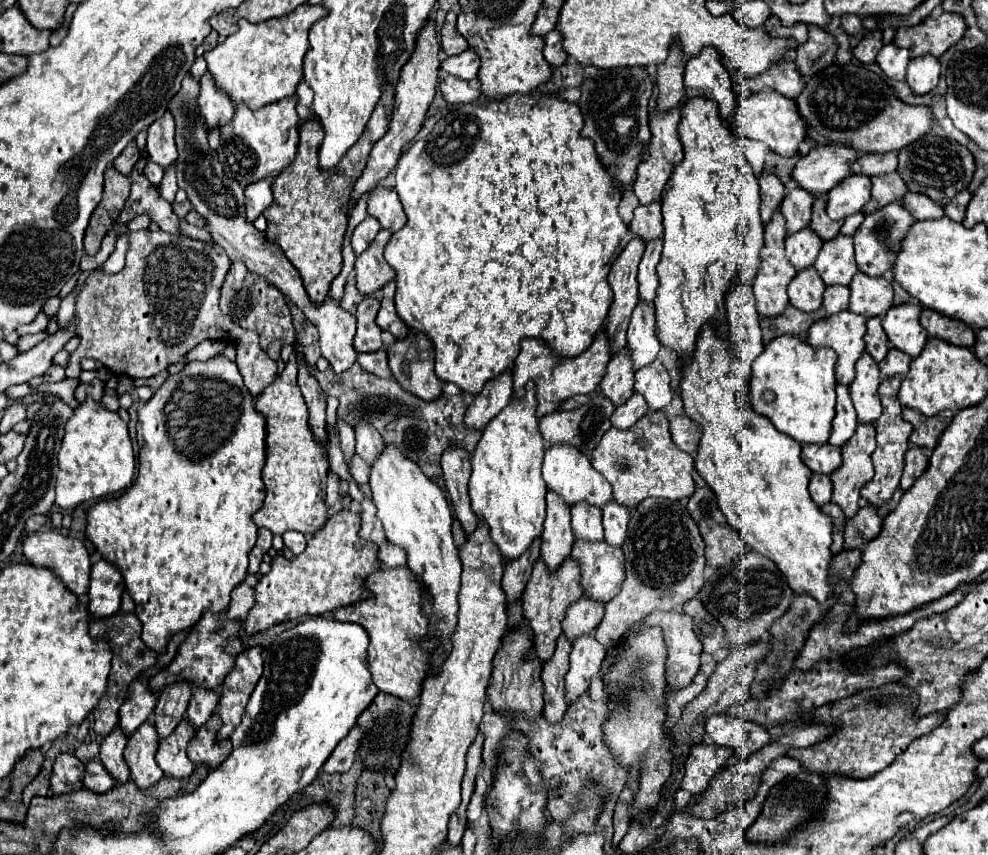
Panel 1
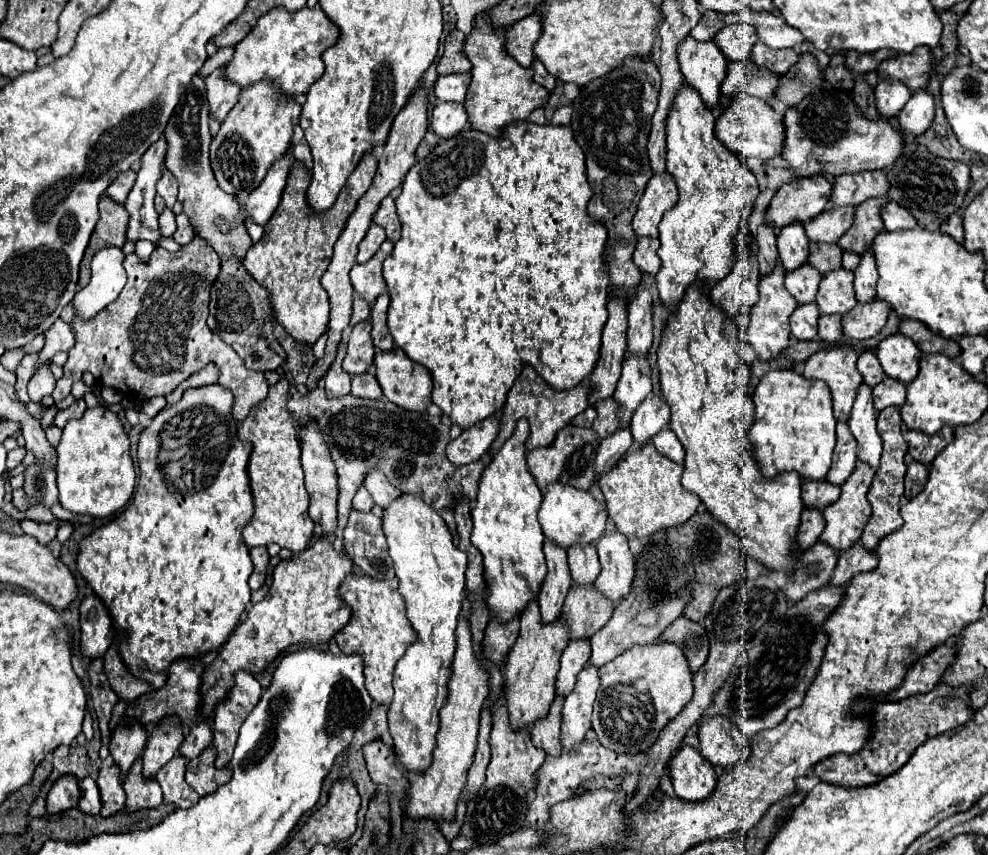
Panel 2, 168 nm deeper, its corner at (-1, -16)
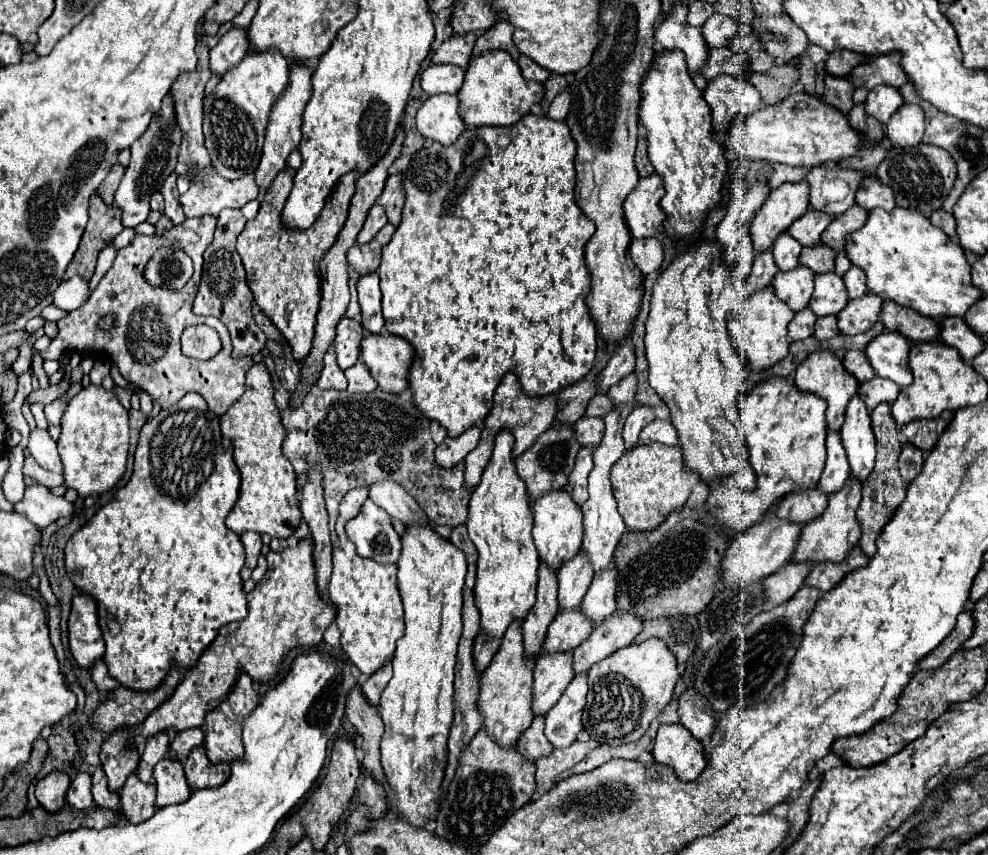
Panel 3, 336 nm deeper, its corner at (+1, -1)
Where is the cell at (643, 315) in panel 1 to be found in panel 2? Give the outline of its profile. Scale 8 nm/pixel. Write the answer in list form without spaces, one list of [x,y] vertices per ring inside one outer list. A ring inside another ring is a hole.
[[[629,356],[623,362],[623,374],[617,382],[617,390],[613,400],[617,402],[617,418],[619,428],[627,428],[635,408],[651,394],[651,370],[647,358],[639,360],[639,356]]]

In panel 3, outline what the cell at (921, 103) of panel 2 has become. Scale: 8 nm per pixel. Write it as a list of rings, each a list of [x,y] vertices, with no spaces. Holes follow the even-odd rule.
[[[903,103],[885,125],[885,135],[895,147],[911,147],[921,141],[925,133],[925,113],[919,105]]]

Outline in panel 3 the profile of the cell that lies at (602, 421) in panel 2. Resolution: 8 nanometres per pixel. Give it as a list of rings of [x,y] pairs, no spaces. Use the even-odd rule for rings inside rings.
[[[581,417],[575,425],[575,433],[581,445],[599,445],[603,431],[605,431],[605,423],[603,417]]]

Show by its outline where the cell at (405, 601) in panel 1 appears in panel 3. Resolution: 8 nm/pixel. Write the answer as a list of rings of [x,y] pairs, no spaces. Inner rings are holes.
[[[367,487],[351,489],[339,507],[337,535],[341,549],[333,553],[333,575],[329,581],[329,601],[337,605],[337,627],[341,631],[341,647],[349,661],[365,675],[371,677],[385,663],[393,659],[395,641],[403,635],[403,603],[397,591],[397,565],[381,565],[373,559],[363,559],[357,555],[355,545],[345,537],[345,523],[355,517],[369,497]]]

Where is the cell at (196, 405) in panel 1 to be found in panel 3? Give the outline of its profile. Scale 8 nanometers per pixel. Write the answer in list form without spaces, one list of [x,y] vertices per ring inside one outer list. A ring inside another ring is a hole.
[[[197,393],[183,395],[173,409],[161,409],[141,429],[129,483],[65,545],[67,573],[83,591],[73,597],[69,615],[71,653],[81,667],[91,667],[95,659],[103,657],[105,639],[107,651],[103,659],[109,673],[121,685],[137,691],[155,689],[173,661],[181,663],[181,667],[191,667],[217,637],[219,627],[241,621],[247,615],[247,599],[239,575],[245,565],[245,549],[239,535],[225,525],[225,517],[239,497],[241,473],[233,461],[233,451],[223,447],[219,421],[221,417],[207,409]]]

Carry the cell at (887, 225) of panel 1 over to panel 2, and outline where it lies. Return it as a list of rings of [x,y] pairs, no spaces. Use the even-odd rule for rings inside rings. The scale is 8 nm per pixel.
[[[867,250],[867,252],[861,256],[861,264],[859,264],[859,268],[855,270],[855,280],[853,280],[857,302],[865,304],[865,302],[875,300],[875,280],[877,280],[875,258],[871,256],[871,250]]]

